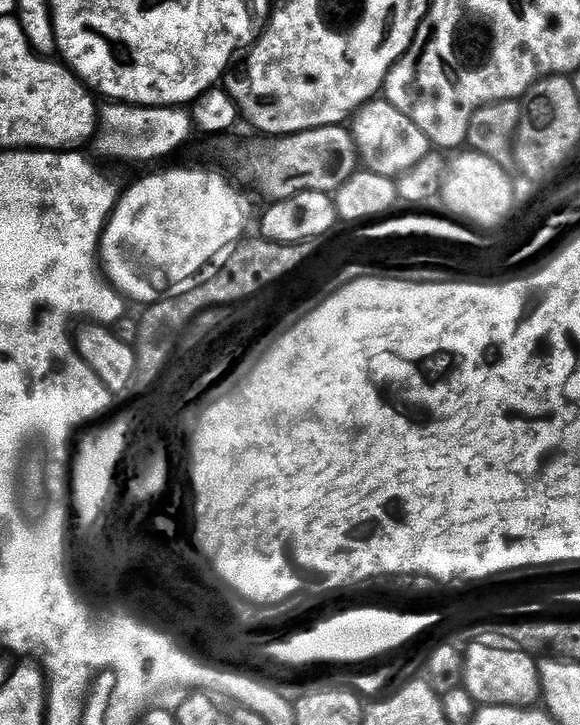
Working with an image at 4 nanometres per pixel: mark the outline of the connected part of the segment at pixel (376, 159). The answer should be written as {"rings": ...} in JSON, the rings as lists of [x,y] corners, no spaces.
{"rings":[[[377,98],[363,104],[351,117],[350,131],[356,143],[356,155],[359,163],[367,171],[393,178],[402,175],[410,166],[416,165],[430,150],[426,134],[402,114],[402,110],[394,107],[387,98]]]}

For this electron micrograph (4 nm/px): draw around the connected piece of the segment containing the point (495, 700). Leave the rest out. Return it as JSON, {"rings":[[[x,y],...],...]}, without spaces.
{"rings":[[[473,642],[464,652],[462,686],[476,700],[477,705],[511,704],[532,706],[541,699],[540,669],[527,651],[516,648],[495,648],[489,642]]]}

